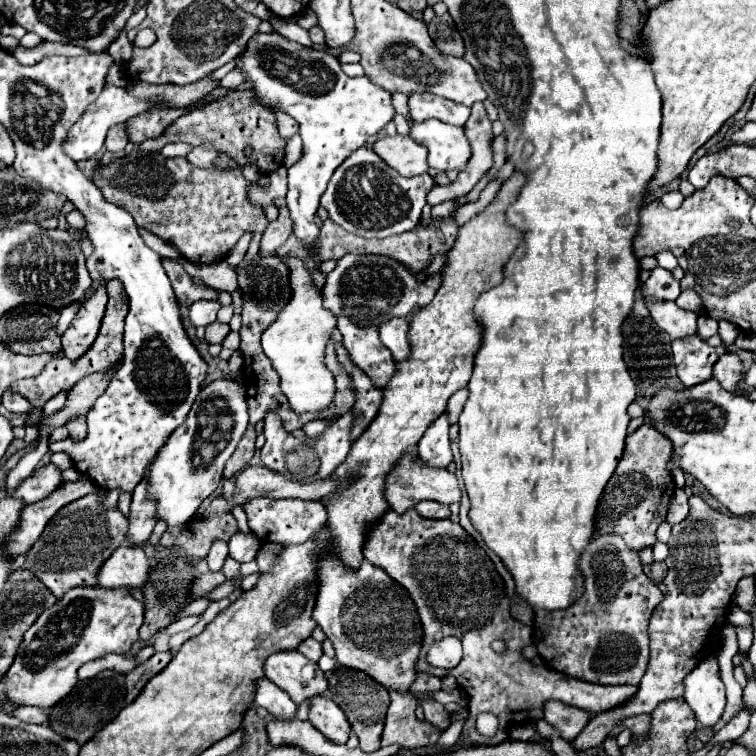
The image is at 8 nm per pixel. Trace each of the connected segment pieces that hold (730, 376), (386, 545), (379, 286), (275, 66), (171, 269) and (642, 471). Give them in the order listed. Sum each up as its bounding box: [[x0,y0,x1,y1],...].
[[712,354,744,392],[364,510,636,746],[322,254,440,388],[238,32,394,256],[162,260,218,306],[594,424,676,552]]

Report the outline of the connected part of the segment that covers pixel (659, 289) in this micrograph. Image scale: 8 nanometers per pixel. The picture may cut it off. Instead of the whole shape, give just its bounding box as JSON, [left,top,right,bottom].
[642,268,680,300]

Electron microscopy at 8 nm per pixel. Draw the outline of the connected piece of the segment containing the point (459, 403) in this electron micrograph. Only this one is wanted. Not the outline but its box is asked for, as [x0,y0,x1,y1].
[446,388,468,424]

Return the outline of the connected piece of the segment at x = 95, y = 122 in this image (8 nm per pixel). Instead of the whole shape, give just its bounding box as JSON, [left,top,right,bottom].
[64,84,152,162]

